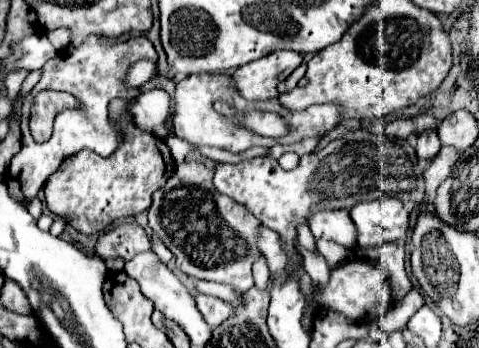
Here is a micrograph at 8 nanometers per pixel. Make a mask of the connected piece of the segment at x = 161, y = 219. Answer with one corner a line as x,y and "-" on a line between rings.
181,163
177,165
177,171
169,177
163,189
155,191
153,205
149,207
149,225
155,231
159,239
173,251
177,259
177,267
193,277
193,279
205,279
215,283
227,283
235,287
241,293
247,293
253,287
251,267
257,259
263,257
263,253
257,247
257,231
261,227
261,221
241,203
233,201
231,197
219,193
213,183
213,169
207,169
201,163

